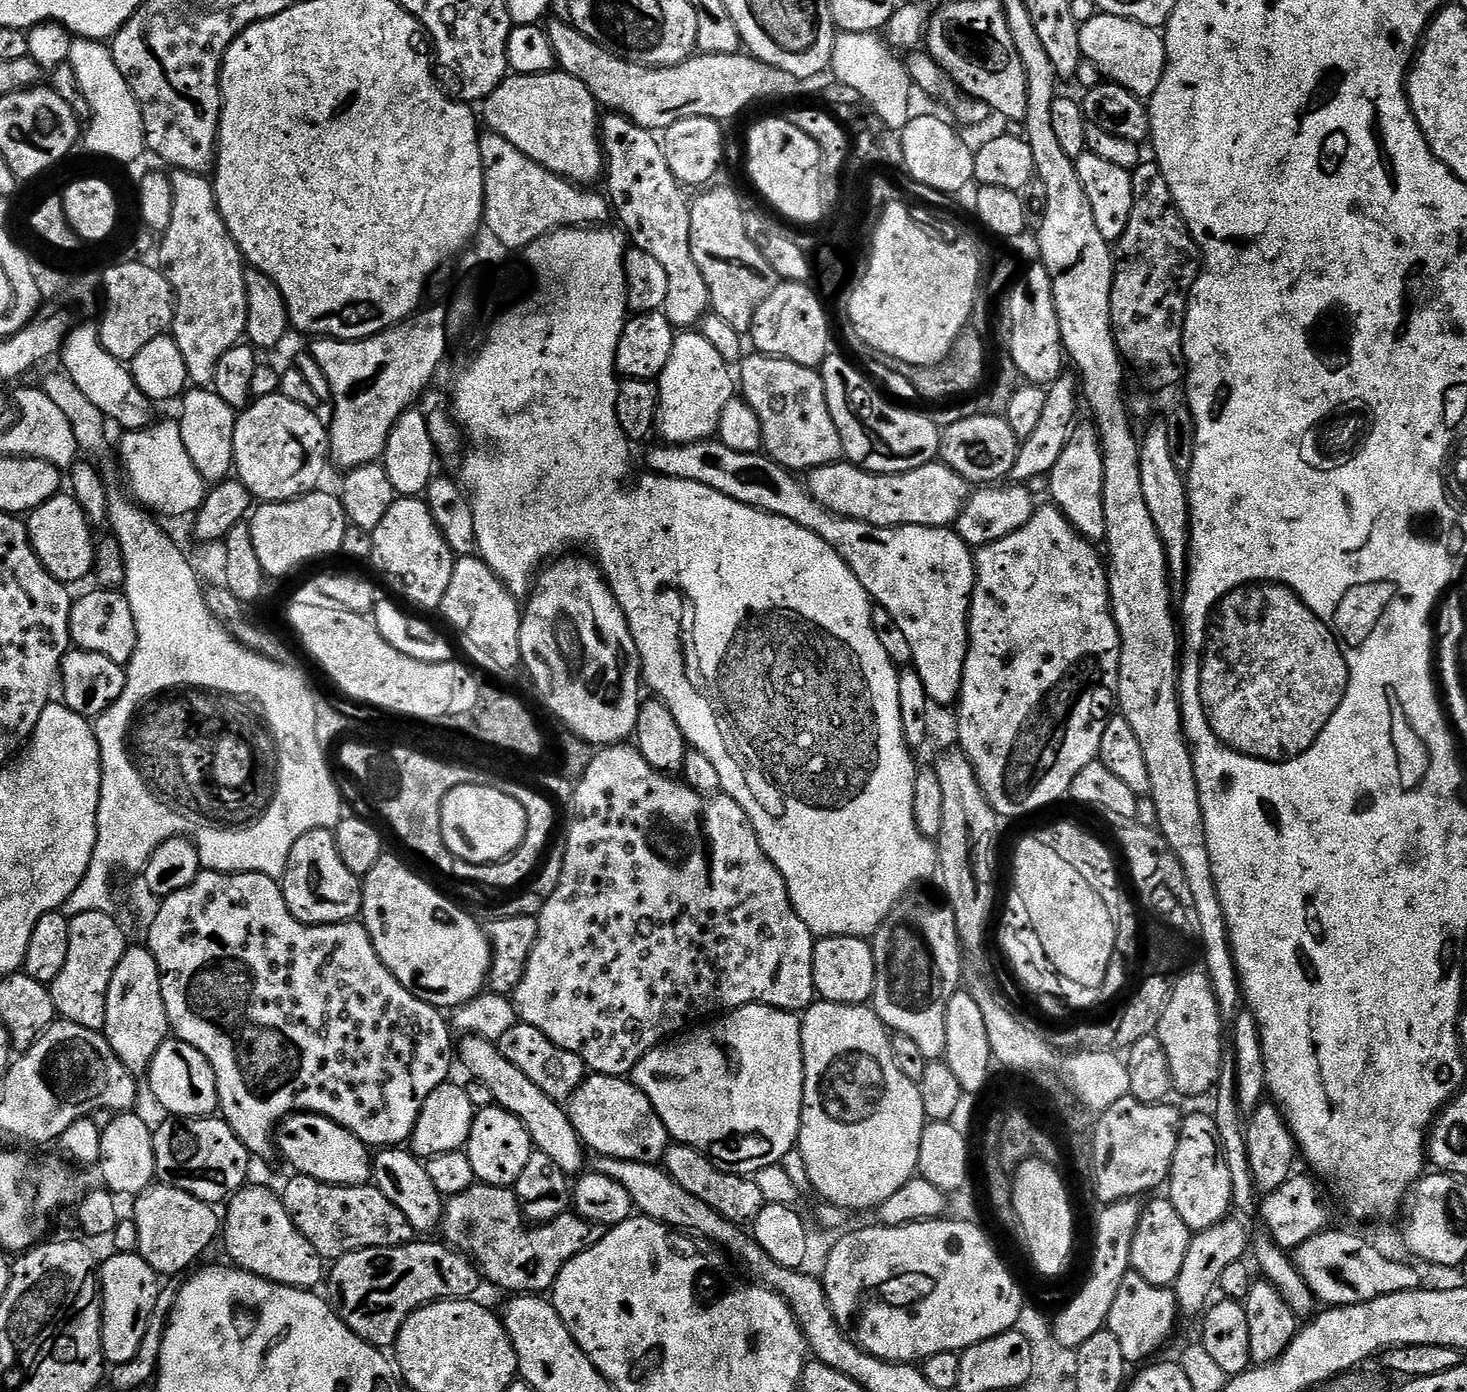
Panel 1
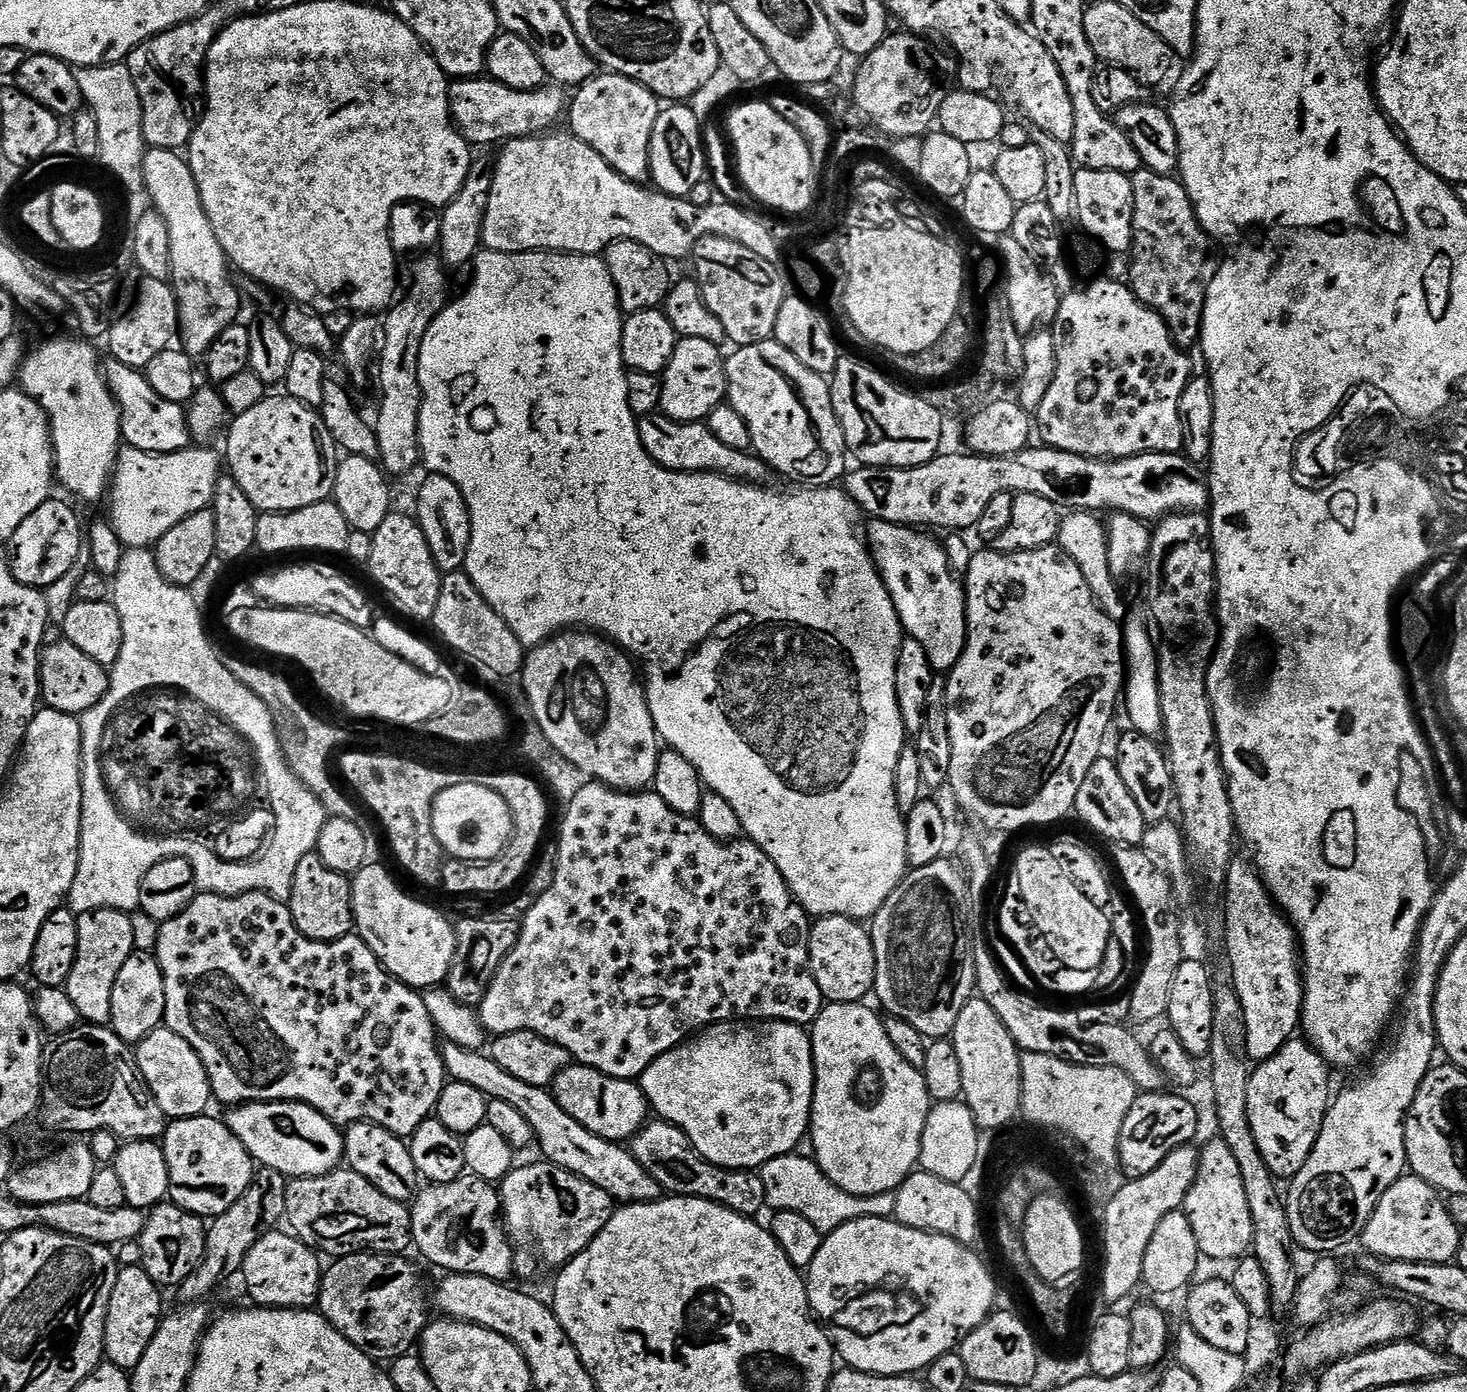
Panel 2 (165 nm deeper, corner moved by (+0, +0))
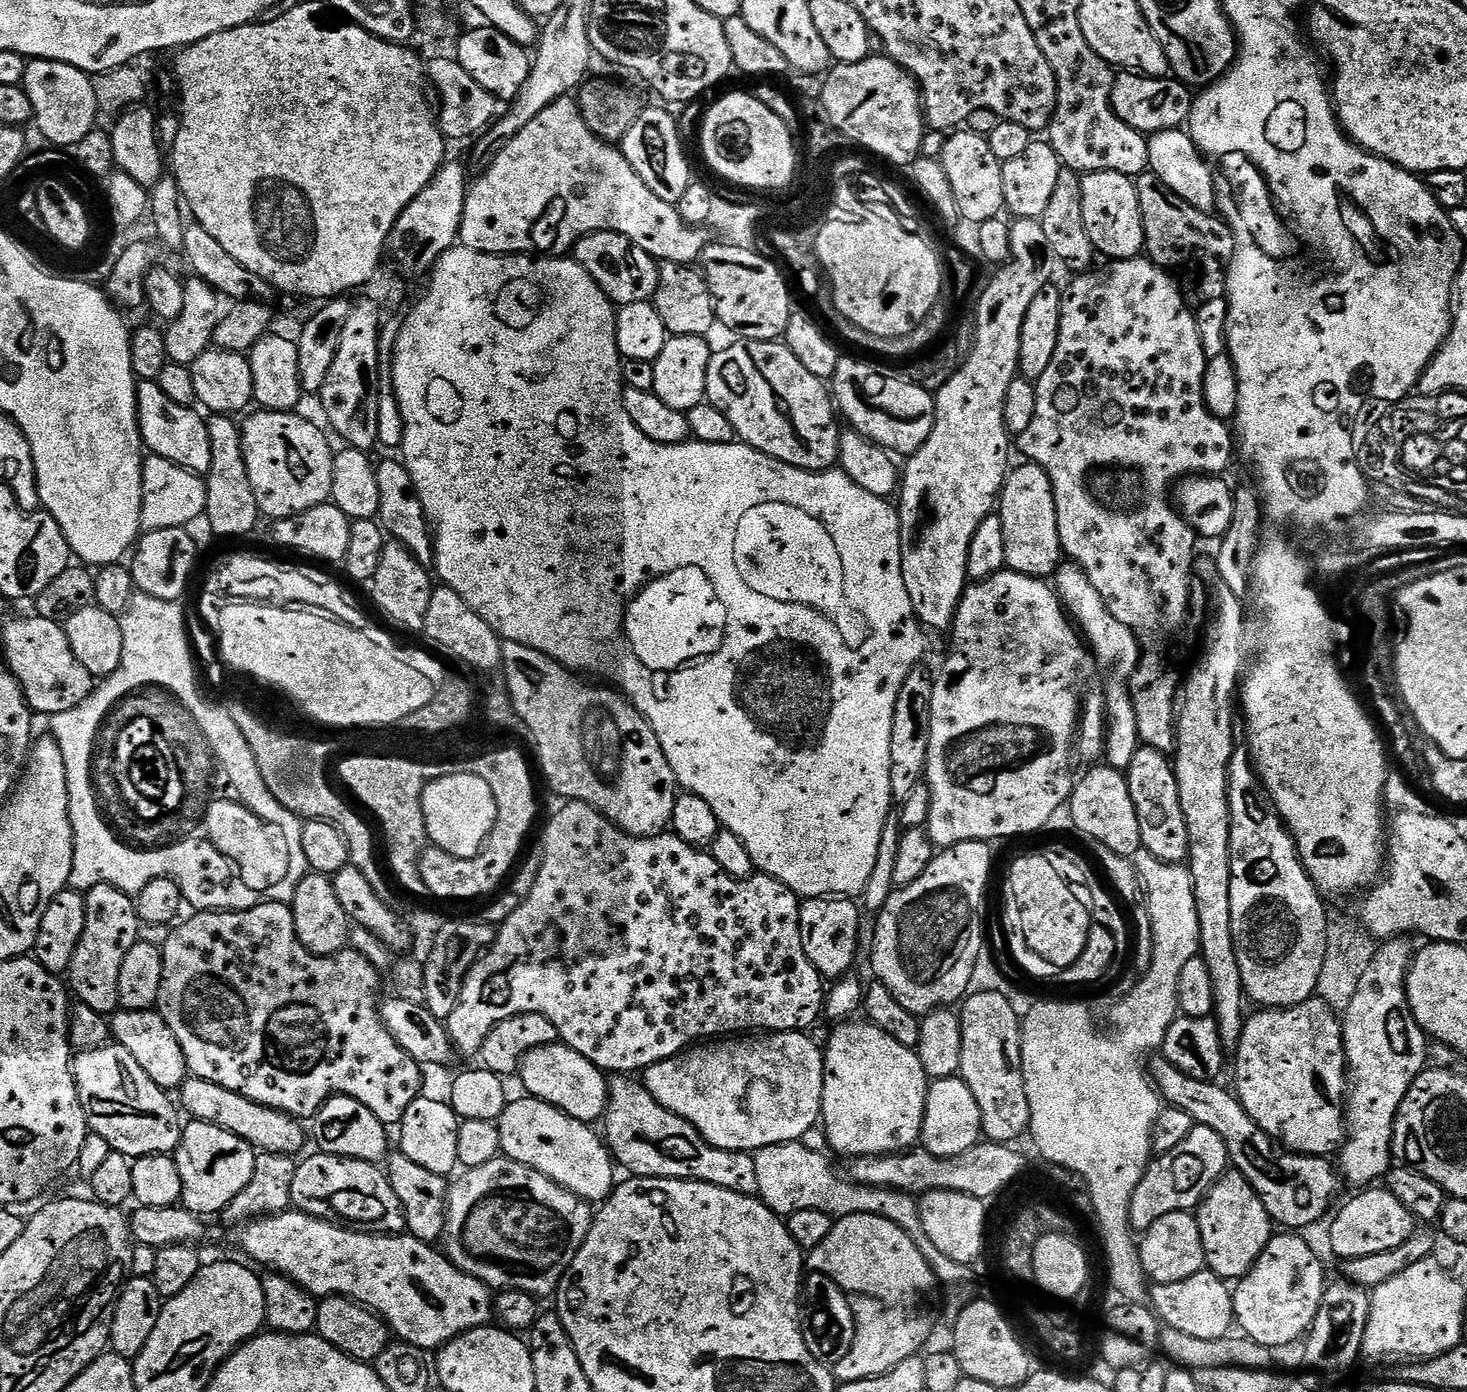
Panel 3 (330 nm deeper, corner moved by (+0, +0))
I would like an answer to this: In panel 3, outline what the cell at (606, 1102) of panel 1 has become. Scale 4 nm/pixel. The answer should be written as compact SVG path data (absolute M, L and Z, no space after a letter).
M563 1042L542 1046L528 1055L520 1067L518 1080L524 1083L523 1091L527 1095L535 1100L545 1100L584 1124L599 1121L608 1111L609 1077Z

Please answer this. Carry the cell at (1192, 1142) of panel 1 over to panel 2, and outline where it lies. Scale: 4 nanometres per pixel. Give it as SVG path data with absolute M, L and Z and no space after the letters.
M1223 1138L1208 1141L1200 1148L1198 1174L1194 1178L1194 1186L1190 1186L1190 1194L1186 1194L1182 1211L1190 1226L1194 1226L1194 1238L1198 1238L1201 1257L1235 1262L1251 1249L1254 1222L1250 1218L1250 1205L1246 1203L1246 1185L1242 1182L1242 1173L1238 1170L1234 1153Z

